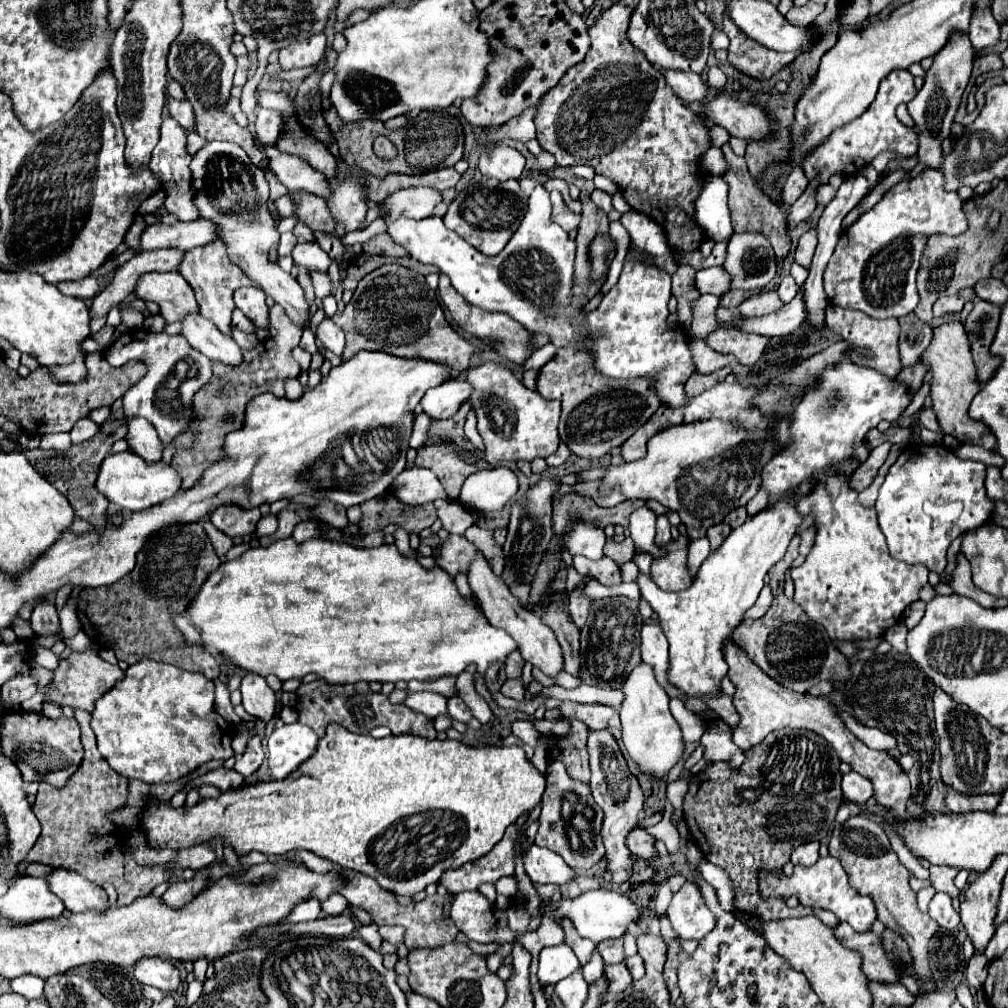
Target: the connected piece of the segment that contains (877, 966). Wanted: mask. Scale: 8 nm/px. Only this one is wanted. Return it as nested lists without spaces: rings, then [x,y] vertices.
[[[839,923],[833,929],[835,937],[849,949],[855,949],[863,955],[863,973],[869,977],[869,981],[877,983],[897,983],[897,967],[889,961],[885,955],[885,949],[881,947],[881,935],[867,931],[857,933],[847,923]]]

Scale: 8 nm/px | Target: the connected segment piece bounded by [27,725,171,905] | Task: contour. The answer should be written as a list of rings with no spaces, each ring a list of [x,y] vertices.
[[[81,725],[81,743],[85,747],[85,759],[65,787],[57,789],[45,781],[39,783],[33,813],[43,829],[35,847],[29,851],[27,861],[75,869],[97,885],[113,883],[119,895],[117,905],[129,905],[137,897],[149,895],[153,887],[165,883],[171,871],[167,867],[139,867],[133,861],[133,851],[125,845],[127,837],[119,835],[117,827],[107,819],[109,811],[125,803],[127,779],[121,779],[97,751],[97,741],[89,725]]]

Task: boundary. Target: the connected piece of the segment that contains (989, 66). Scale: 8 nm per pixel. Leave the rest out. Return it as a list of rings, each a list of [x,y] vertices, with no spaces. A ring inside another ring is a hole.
[[[987,53],[987,55],[981,55],[975,59],[975,69],[985,69],[985,73],[993,71],[993,69],[1001,69],[1001,67],[1003,67],[1003,63],[1001,63],[999,55],[995,55],[995,53]]]

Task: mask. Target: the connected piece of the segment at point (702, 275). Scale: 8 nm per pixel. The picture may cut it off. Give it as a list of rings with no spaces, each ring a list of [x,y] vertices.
[[[723,267],[701,269],[697,271],[695,281],[697,281],[699,293],[711,293],[717,297],[723,297],[731,287],[731,275]]]

